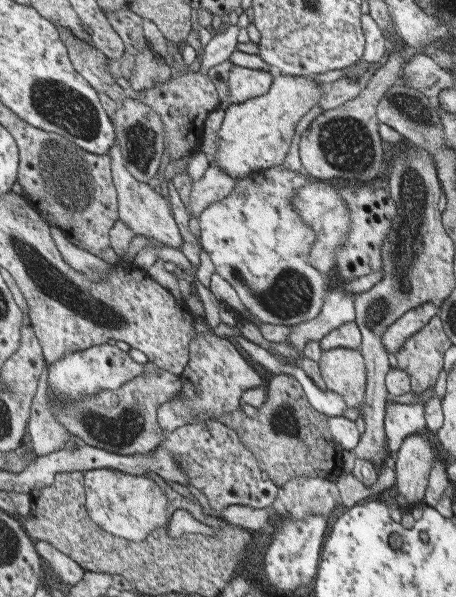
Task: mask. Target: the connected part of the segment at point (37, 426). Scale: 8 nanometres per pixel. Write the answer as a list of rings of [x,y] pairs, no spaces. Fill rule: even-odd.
[[[48,367],[41,371],[39,385],[32,400],[32,411],[27,424],[27,435],[33,443],[34,456],[44,456],[59,451],[78,440],[56,420],[47,409]]]

